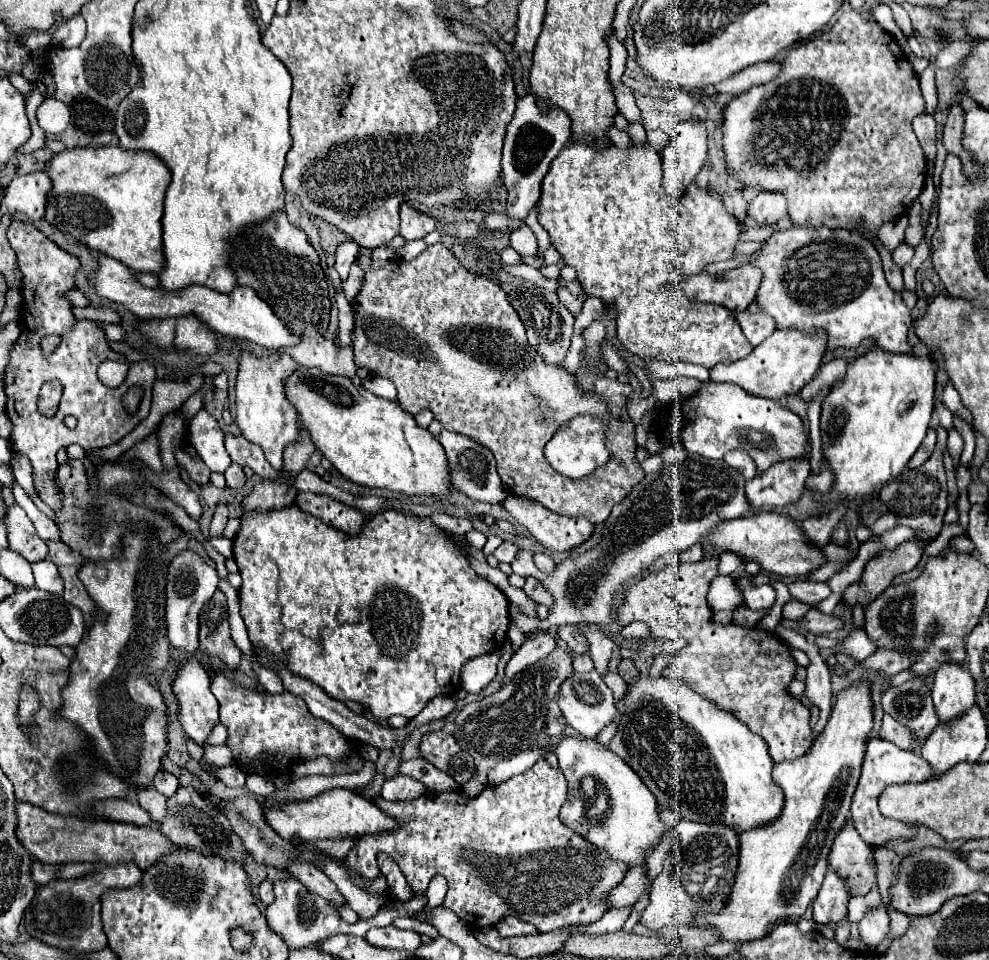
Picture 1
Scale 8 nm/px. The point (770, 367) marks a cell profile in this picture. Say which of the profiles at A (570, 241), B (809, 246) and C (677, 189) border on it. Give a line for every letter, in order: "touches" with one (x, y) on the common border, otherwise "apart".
A: touches (733, 361)
B: touches (806, 333)
C: apart

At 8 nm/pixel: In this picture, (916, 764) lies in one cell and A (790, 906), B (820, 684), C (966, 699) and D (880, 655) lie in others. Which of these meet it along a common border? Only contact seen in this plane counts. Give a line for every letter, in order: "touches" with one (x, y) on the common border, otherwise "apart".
A: touches (859, 777)
B: apart
C: apart
D: apart

